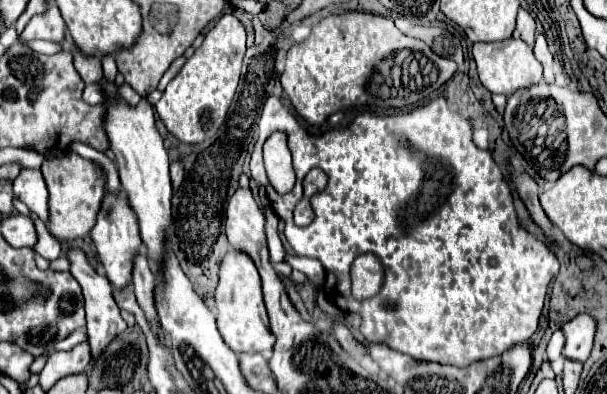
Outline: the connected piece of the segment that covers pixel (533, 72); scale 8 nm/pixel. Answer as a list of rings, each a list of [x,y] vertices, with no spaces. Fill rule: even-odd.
[[[512,37],[512,39],[500,41],[500,43],[476,43],[472,47],[472,54],[476,65],[478,65],[480,81],[490,93],[502,93],[508,97],[522,87],[530,87],[534,83],[540,83],[540,79],[542,79],[542,65],[534,57],[532,49],[520,39]]]

